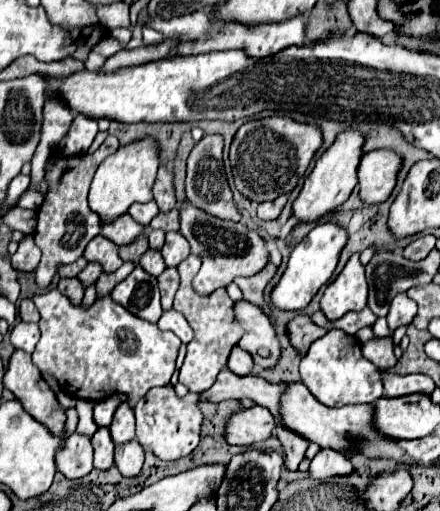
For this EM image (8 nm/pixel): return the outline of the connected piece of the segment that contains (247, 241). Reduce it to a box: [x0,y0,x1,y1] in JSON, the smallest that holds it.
[178,201,268,295]

